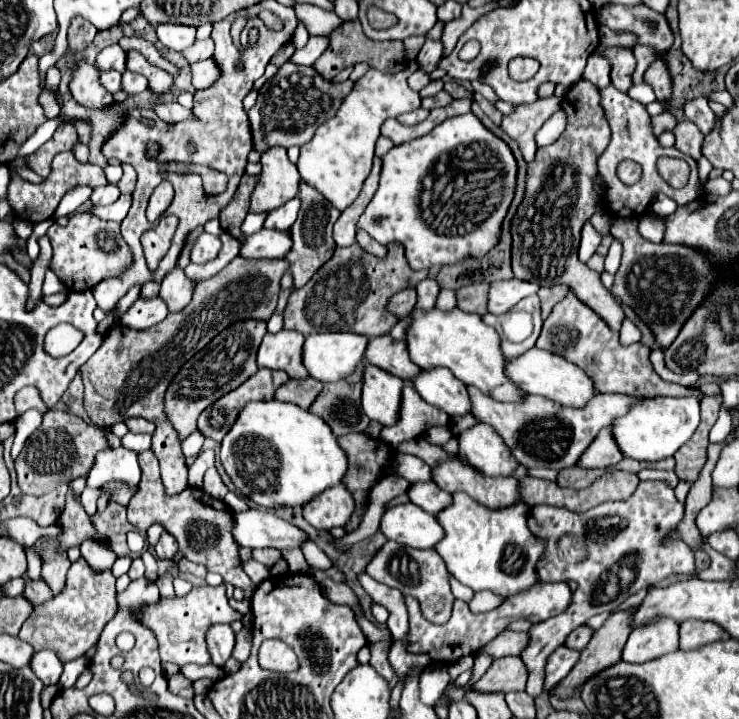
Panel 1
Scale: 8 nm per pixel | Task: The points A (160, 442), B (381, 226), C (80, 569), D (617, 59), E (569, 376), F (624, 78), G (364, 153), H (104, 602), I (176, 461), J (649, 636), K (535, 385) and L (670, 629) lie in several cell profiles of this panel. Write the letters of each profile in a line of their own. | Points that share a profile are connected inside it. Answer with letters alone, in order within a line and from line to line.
A I
B
C H
D F
E K
G
J L

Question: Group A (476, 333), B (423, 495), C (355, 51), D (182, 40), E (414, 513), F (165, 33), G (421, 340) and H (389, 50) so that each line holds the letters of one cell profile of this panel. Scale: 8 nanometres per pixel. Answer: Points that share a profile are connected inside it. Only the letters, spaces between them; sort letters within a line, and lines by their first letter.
A G
B
C H
D F
E

